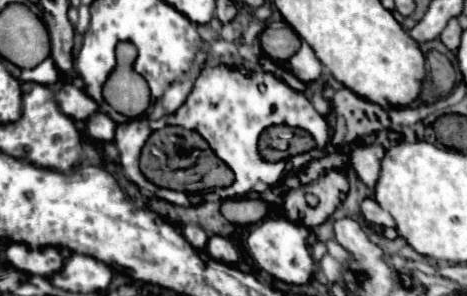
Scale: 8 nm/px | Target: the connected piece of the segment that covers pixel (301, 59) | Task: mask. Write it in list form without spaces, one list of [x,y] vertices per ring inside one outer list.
[[[305,41],[301,43],[299,51],[289,59],[289,69],[303,83],[313,83],[321,75],[321,63]]]

